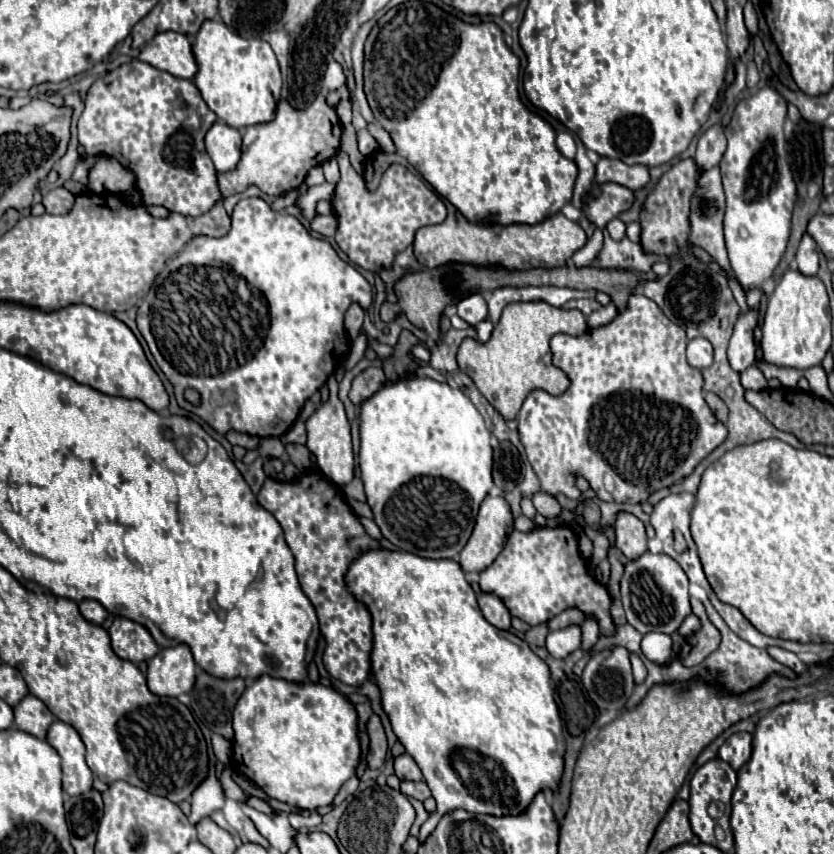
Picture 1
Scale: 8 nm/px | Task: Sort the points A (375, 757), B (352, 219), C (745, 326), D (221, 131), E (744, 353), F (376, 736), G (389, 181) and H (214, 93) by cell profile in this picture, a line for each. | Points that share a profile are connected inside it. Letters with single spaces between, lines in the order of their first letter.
A F
B G
C E
D
H

